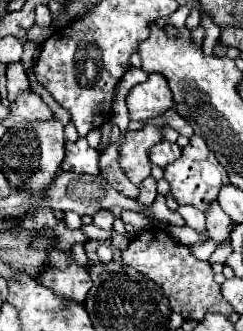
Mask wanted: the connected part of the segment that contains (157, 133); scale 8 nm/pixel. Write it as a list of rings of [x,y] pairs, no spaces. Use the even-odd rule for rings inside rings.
[[[145,125],[139,131],[127,131],[125,143],[119,151],[119,163],[125,175],[139,185],[145,177],[151,175],[151,161],[149,149],[163,141],[163,127],[161,125]]]

